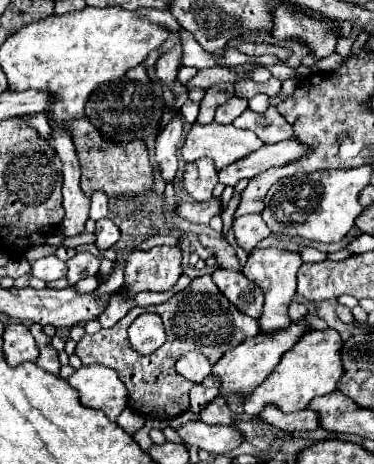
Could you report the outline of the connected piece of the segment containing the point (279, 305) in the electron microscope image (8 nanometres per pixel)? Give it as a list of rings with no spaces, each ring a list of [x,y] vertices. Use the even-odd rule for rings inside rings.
[[[261,249],[261,251],[253,251],[247,259],[247,265],[243,269],[243,275],[253,281],[255,285],[259,285],[263,289],[263,297],[265,297],[265,305],[263,305],[263,313],[259,317],[259,331],[269,335],[273,331],[283,331],[287,329],[293,321],[287,315],[289,303],[293,301],[295,295],[295,287],[297,287],[297,271],[301,267],[301,259],[299,253],[291,253],[291,251],[279,251],[279,249]]]

